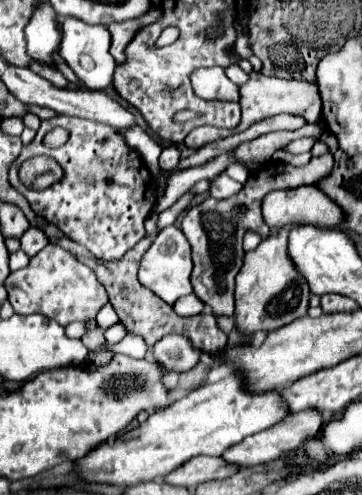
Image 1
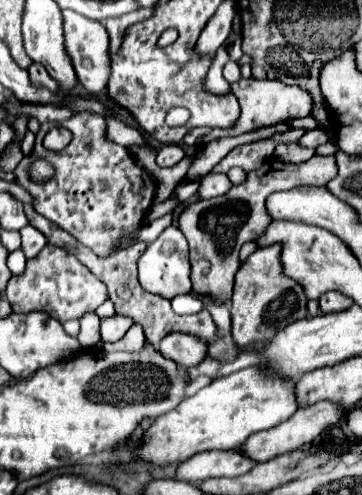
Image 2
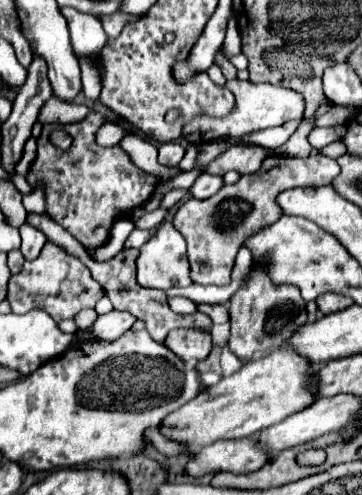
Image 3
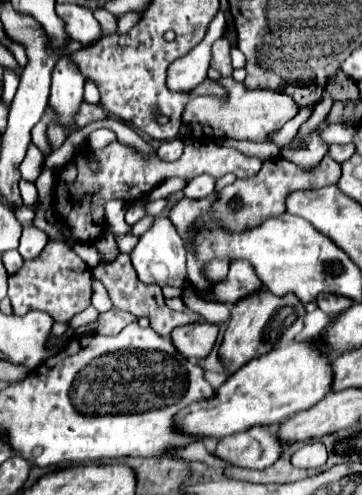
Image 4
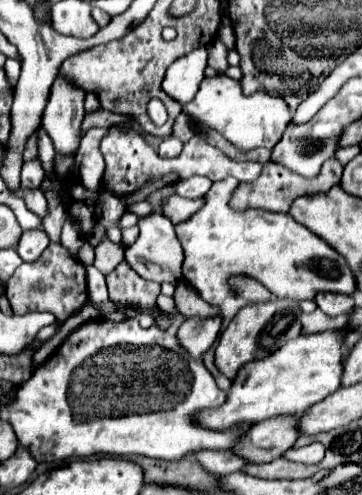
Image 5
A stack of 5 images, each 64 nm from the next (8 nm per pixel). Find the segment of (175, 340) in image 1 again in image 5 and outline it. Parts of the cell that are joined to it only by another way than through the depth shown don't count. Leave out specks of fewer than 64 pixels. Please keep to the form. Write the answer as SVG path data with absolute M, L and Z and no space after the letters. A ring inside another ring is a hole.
M188 318L178 328L176 338L180 346L188 350L190 356L200 358L216 342L220 326L222 326L222 318L206 318L206 320Z

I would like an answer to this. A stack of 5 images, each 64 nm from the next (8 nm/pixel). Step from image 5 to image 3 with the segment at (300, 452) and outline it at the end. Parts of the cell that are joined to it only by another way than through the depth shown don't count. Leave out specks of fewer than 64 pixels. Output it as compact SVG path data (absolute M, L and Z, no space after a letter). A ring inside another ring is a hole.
M308 450L308 452L304 452L304 454L298 456L298 462L300 464L312 464L312 466L316 466L316 464L322 464L324 458L326 456L324 456L322 450Z

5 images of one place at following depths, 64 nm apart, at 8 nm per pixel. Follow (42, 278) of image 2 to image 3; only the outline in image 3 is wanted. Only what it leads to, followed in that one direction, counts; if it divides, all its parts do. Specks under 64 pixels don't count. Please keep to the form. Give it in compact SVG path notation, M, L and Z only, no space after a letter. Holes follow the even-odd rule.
M46 242L40 256L36 260L24 262L22 272L14 274L8 282L8 302L12 306L12 312L24 314L34 308L44 308L56 322L74 318L84 308L94 308L102 294L104 288L92 278L88 268L84 268L80 260L52 242Z

